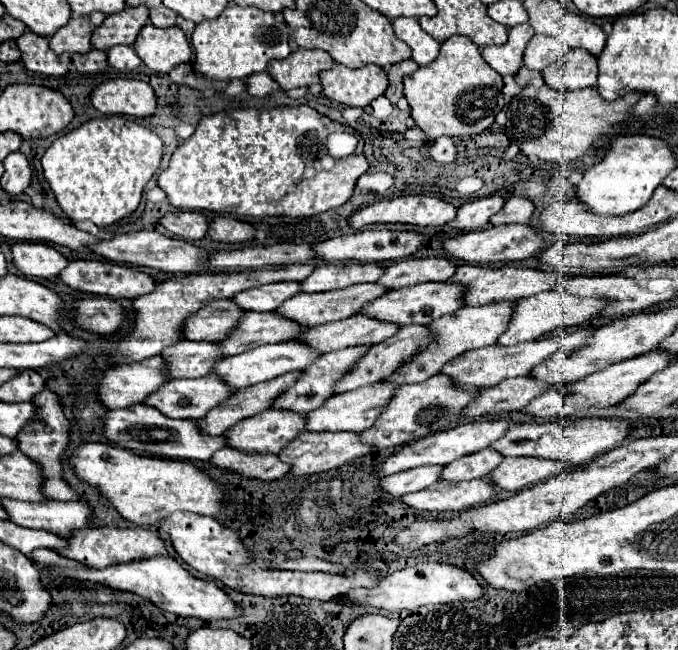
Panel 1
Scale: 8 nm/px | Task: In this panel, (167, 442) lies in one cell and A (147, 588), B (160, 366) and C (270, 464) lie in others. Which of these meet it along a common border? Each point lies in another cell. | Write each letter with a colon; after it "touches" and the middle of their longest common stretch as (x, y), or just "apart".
A: apart
B: touches (126, 408)
C: touches (217, 450)

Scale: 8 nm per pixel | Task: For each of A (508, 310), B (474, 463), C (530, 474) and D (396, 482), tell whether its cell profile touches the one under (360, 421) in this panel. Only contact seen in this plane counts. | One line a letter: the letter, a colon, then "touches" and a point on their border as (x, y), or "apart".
A: touches (393, 382)
B: apart
C: apart
D: apart

